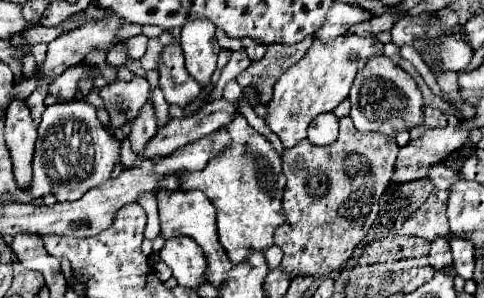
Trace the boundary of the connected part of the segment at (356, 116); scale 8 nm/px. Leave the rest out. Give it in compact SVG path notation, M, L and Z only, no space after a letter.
M374 56L366 62L366 68L356 76L350 90L350 118L360 132L378 132L386 138L406 132L424 122L424 98L410 74L400 66L394 66L386 56Z

